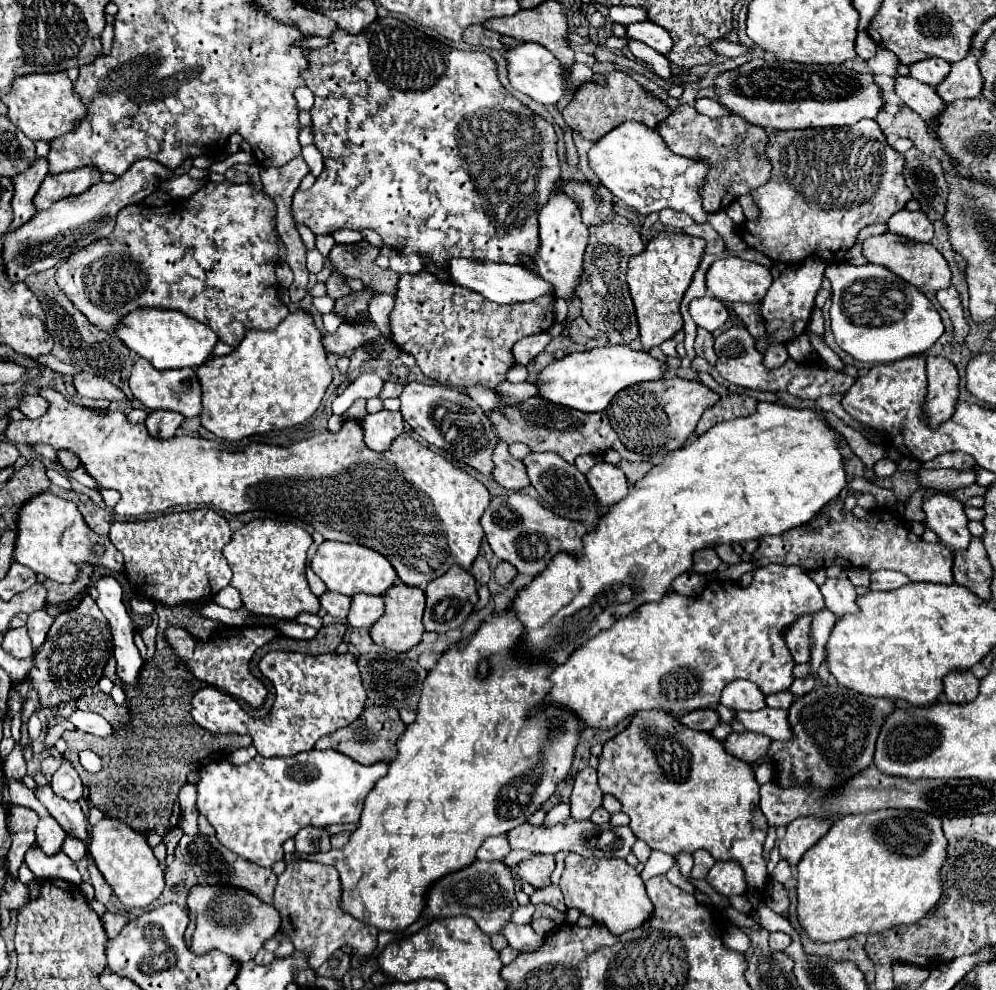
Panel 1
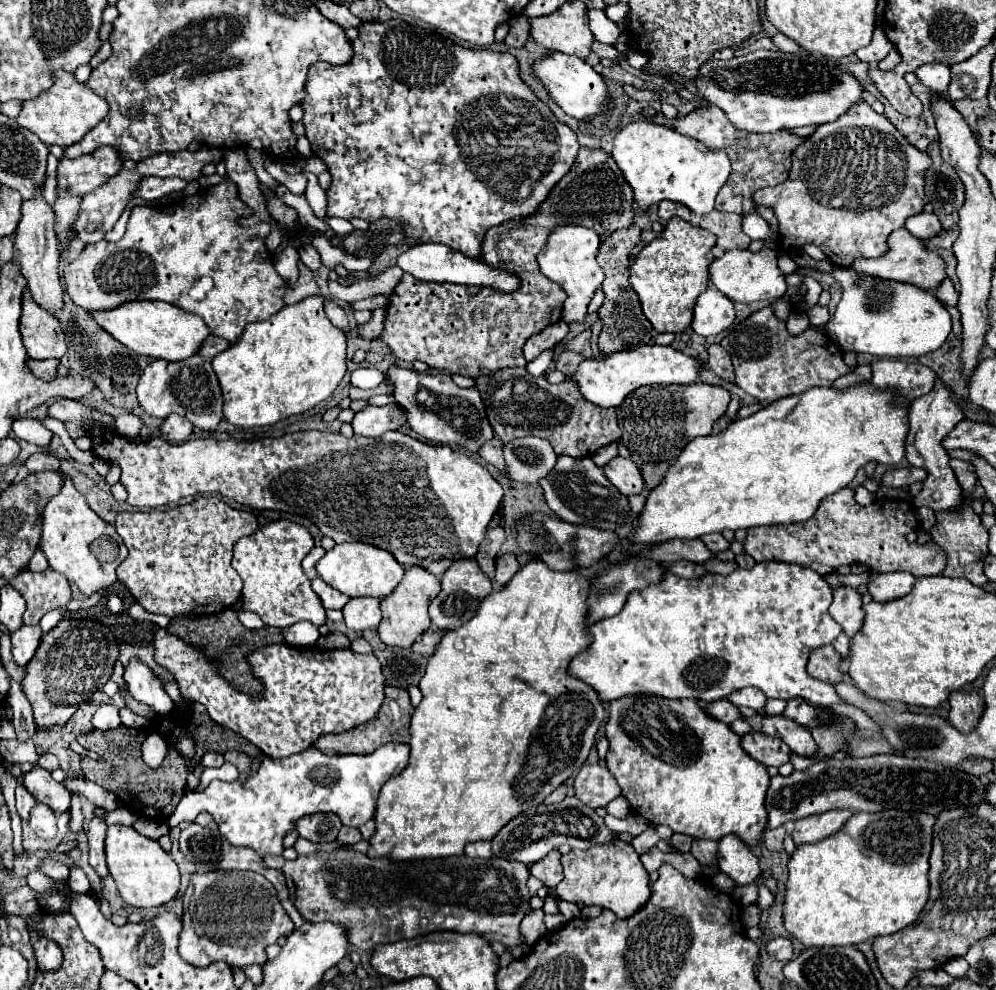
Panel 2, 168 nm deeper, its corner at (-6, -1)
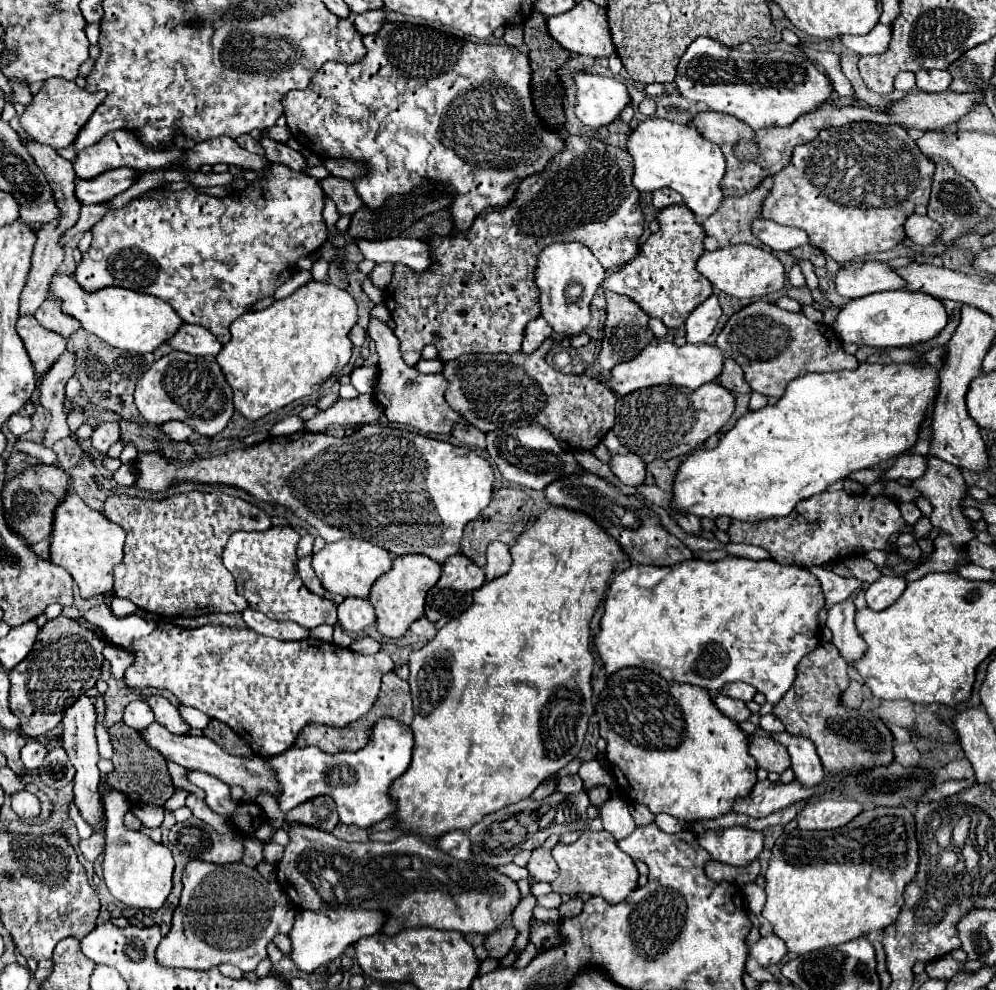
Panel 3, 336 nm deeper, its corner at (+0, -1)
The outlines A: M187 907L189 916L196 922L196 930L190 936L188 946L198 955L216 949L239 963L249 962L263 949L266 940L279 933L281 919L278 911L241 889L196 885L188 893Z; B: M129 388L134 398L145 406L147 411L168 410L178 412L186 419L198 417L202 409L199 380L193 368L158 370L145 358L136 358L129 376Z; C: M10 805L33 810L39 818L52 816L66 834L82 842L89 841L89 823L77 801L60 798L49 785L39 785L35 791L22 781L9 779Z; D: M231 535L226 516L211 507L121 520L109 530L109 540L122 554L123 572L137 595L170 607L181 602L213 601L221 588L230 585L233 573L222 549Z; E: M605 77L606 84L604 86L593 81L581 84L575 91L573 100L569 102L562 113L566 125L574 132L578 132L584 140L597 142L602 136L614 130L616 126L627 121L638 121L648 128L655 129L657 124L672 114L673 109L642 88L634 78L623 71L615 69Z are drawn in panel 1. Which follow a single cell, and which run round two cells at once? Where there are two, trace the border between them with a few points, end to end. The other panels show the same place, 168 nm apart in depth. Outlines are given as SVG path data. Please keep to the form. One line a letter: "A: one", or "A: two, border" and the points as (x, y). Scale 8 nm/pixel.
A: one
B: one
C: two, border (35, 791), (35, 796), (49, 814)
D: one
E: one

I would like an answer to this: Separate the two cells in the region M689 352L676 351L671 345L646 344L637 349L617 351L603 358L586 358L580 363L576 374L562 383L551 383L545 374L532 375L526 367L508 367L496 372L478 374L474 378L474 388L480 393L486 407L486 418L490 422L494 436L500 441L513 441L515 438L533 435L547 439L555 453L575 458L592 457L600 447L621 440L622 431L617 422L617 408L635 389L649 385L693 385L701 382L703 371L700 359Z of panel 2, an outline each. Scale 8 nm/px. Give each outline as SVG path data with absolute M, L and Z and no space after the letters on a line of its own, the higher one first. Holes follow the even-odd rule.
M646 344L637 349L617 351L603 358L586 358L571 379L577 381L584 398L600 407L618 408L629 393L649 385L693 385L701 382L703 371L700 359L689 352L676 351L671 345Z
M508 367L478 374L474 378L474 388L480 393L486 407L486 418L494 430L494 436L503 444L518 437L533 435L547 439L558 456L591 458L600 447L622 438L617 408L600 407L587 401L574 379L555 384L545 374L532 375L526 367Z

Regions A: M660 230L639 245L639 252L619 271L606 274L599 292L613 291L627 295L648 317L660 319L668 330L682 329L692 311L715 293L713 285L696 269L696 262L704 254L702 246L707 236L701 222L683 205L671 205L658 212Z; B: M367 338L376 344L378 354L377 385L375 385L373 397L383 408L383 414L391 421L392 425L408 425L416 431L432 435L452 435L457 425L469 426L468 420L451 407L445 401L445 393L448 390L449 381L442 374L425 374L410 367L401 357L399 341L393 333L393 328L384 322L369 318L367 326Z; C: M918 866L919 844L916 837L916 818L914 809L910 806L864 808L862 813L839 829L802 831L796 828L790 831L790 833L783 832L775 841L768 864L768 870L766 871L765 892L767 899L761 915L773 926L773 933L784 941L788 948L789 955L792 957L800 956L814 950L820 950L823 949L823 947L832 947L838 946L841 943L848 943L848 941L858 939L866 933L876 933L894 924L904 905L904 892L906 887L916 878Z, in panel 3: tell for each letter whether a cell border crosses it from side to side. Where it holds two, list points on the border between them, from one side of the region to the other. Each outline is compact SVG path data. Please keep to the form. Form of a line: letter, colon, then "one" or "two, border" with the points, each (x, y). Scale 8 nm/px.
A: one
B: one
C: one

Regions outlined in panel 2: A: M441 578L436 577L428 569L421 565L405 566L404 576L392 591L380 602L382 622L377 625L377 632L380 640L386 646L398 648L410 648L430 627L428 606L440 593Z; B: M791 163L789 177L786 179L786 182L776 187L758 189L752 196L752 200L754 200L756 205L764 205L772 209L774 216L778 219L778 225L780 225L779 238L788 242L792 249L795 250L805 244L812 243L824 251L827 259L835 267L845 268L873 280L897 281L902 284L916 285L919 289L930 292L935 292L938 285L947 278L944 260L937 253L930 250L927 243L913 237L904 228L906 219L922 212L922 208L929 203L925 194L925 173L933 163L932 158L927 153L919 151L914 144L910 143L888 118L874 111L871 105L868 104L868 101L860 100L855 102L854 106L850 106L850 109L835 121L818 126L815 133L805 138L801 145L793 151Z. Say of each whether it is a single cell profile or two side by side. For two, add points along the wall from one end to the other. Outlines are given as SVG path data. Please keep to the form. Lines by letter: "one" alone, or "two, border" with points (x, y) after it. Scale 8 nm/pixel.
A: one
B: two, border (903, 228), (888, 236), (885, 252), (875, 257), (859, 257), (850, 269)

